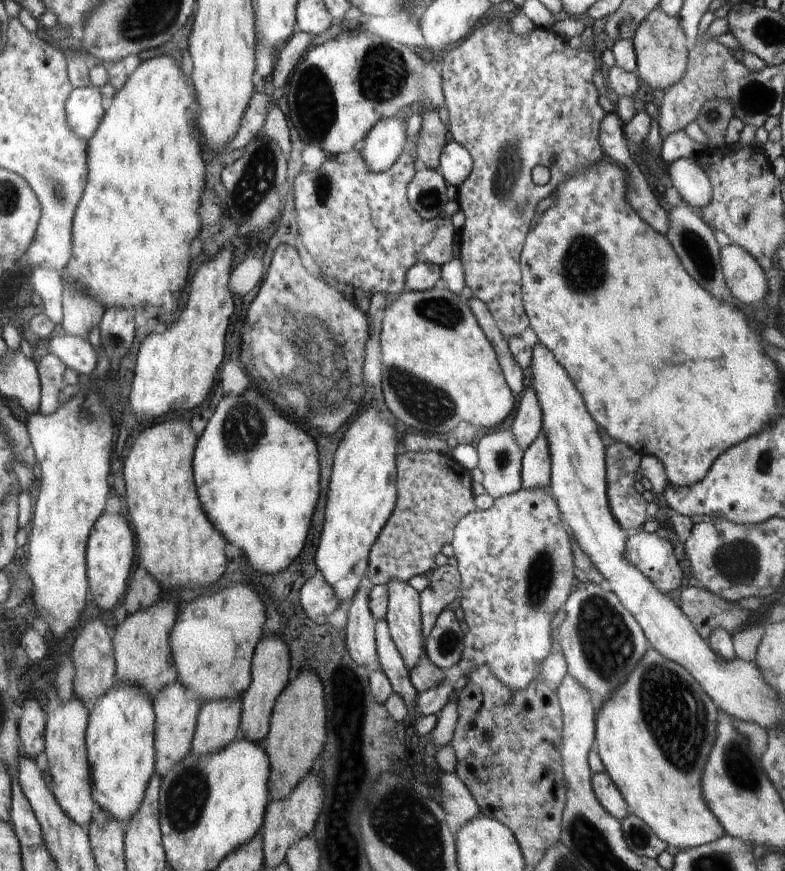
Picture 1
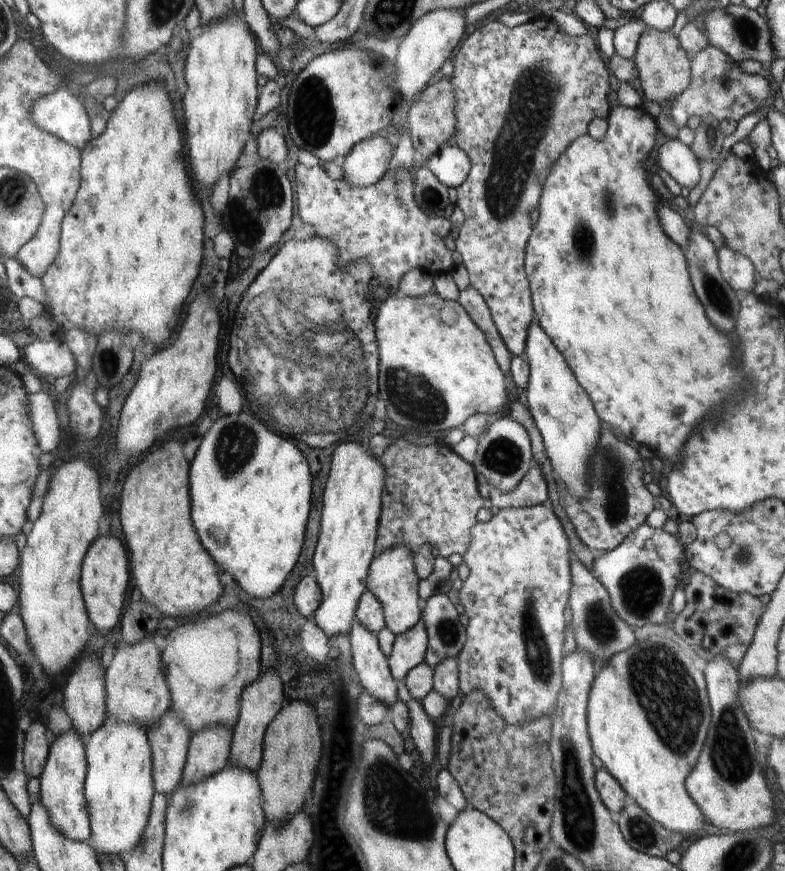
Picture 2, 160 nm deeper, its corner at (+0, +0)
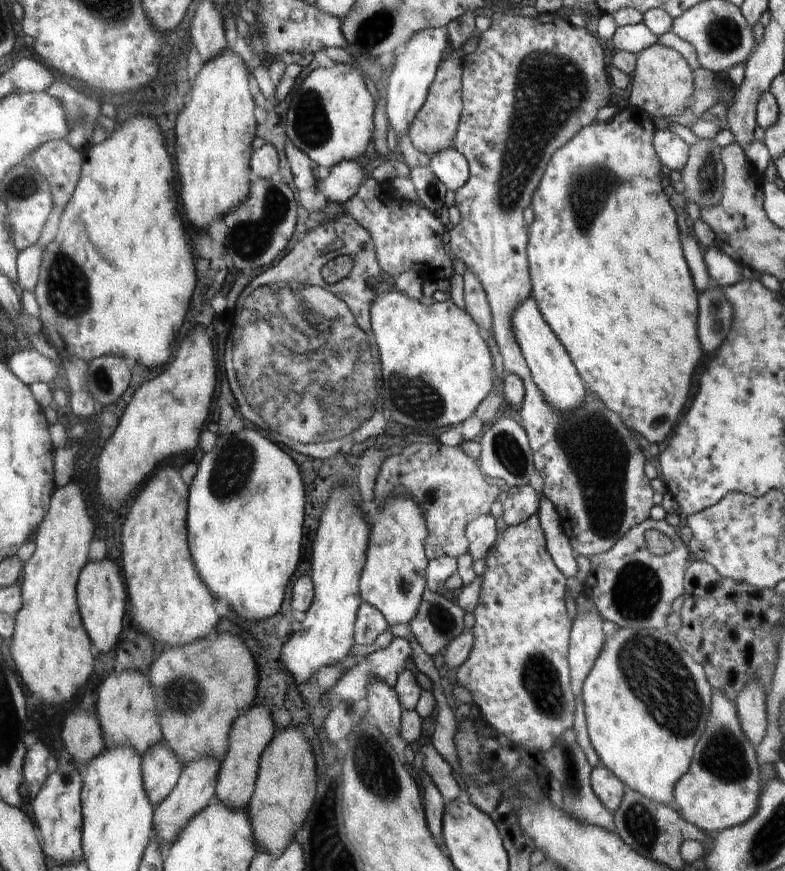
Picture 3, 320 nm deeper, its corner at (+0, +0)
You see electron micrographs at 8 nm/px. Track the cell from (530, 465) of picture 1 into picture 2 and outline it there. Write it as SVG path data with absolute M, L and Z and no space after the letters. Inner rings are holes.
M532 459L528 472L522 476L522 480L520 480L514 491L502 494L490 487L489 498L492 501L492 505L502 510L502 508L544 505L544 502L549 497L546 480L542 476L540 467Z

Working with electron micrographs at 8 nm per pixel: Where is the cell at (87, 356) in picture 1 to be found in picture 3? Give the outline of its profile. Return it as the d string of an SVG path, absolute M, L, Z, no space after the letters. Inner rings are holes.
M34 347L8 355L5 364L27 385L50 382L56 377L61 366L44 357Z

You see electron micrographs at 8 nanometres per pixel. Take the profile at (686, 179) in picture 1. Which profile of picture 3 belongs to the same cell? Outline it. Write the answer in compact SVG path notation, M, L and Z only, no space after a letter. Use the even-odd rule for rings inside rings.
M658 129L653 145L662 165L681 172L689 157L689 145L678 134Z

